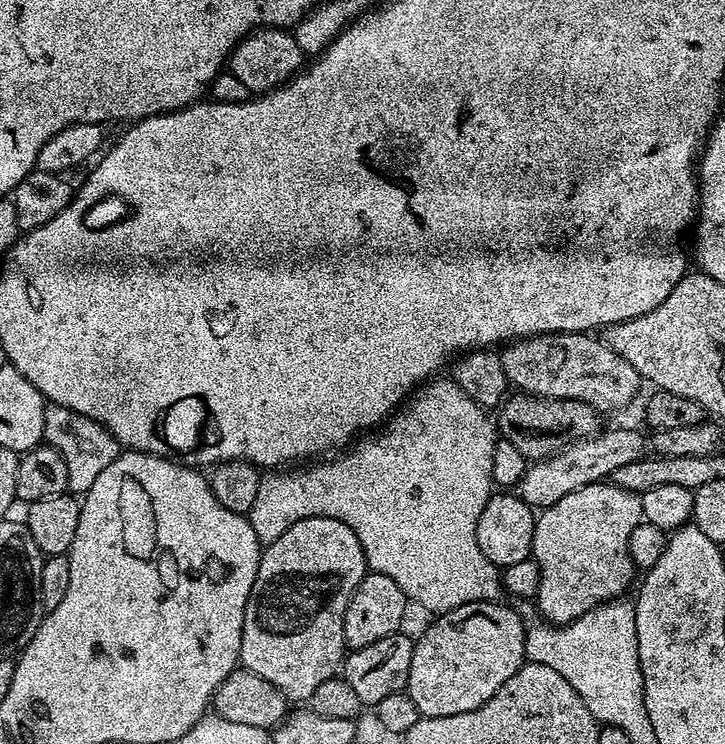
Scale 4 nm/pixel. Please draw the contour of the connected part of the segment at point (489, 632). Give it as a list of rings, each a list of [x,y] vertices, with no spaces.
[[[470,602],[433,620],[412,645],[406,689],[421,717],[466,714],[482,707],[526,663],[526,620],[504,602]]]

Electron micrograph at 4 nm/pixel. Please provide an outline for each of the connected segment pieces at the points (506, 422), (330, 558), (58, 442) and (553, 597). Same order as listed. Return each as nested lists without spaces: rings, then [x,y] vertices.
[[[517,391],[500,405],[494,416],[494,423],[503,439],[510,441],[529,462],[535,462],[553,456],[565,444],[601,431],[602,423],[599,419],[601,417],[596,409],[586,402],[529,396],[526,392]]]
[[[302,518],[302,522],[294,522],[282,538],[267,545],[260,553],[258,574],[246,602],[242,622],[240,664],[258,674],[258,678],[266,678],[266,682],[270,682],[270,686],[274,686],[289,701],[311,701],[314,690],[341,671],[346,655],[346,606],[350,606],[354,590],[369,571],[362,542],[358,542],[358,534],[354,534],[346,522],[338,522],[338,518]]]
[[[47,405],[44,412],[44,440],[62,454],[66,462],[68,489],[75,495],[88,492],[102,470],[110,466],[120,456],[122,445],[114,439],[108,430],[94,419],[86,418],[68,407]]]
[[[611,482],[587,484],[566,498],[558,498],[554,506],[543,509],[537,515],[534,526],[534,542],[531,559],[536,561],[540,571],[540,581],[536,587],[534,604],[540,607],[545,621],[557,626],[574,622],[582,614],[605,604],[607,600],[623,597],[624,592],[632,584],[632,575],[638,572],[636,564],[630,558],[628,543],[630,534],[634,534],[634,526],[642,523],[642,502],[637,493],[622,490]]]

